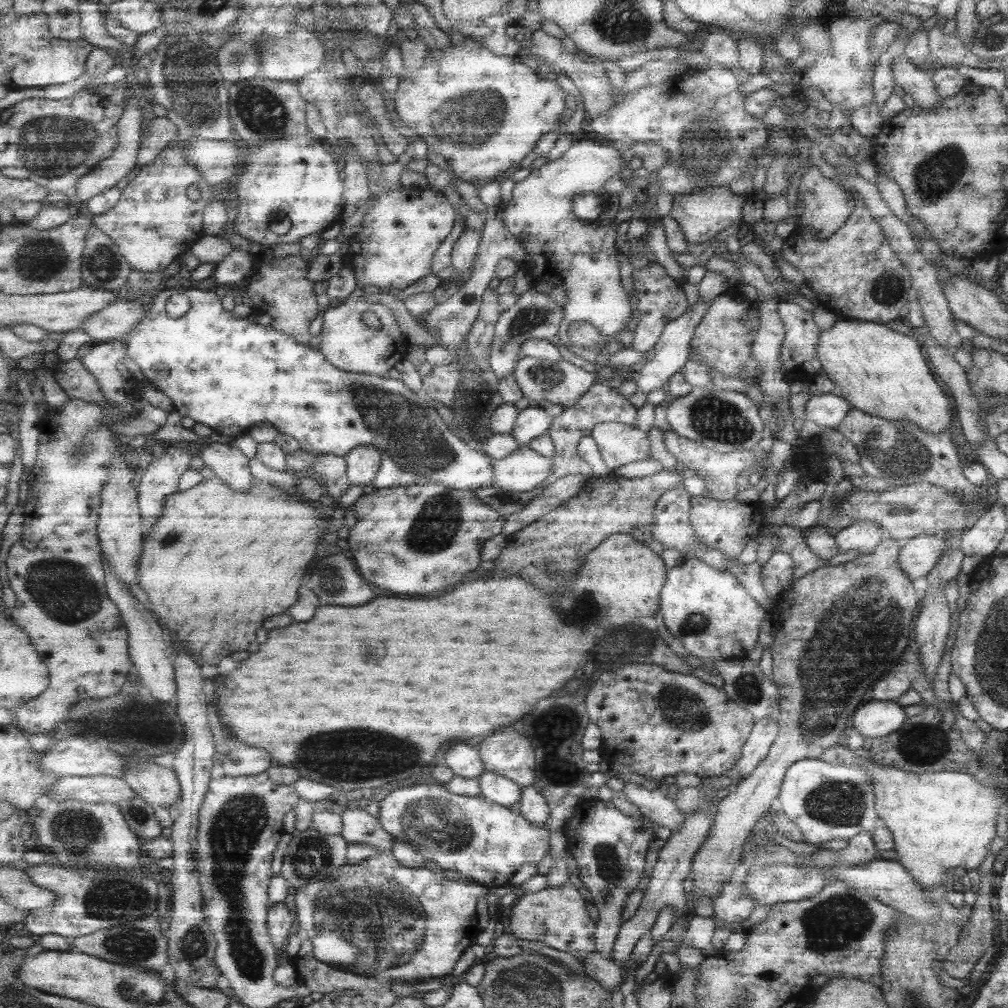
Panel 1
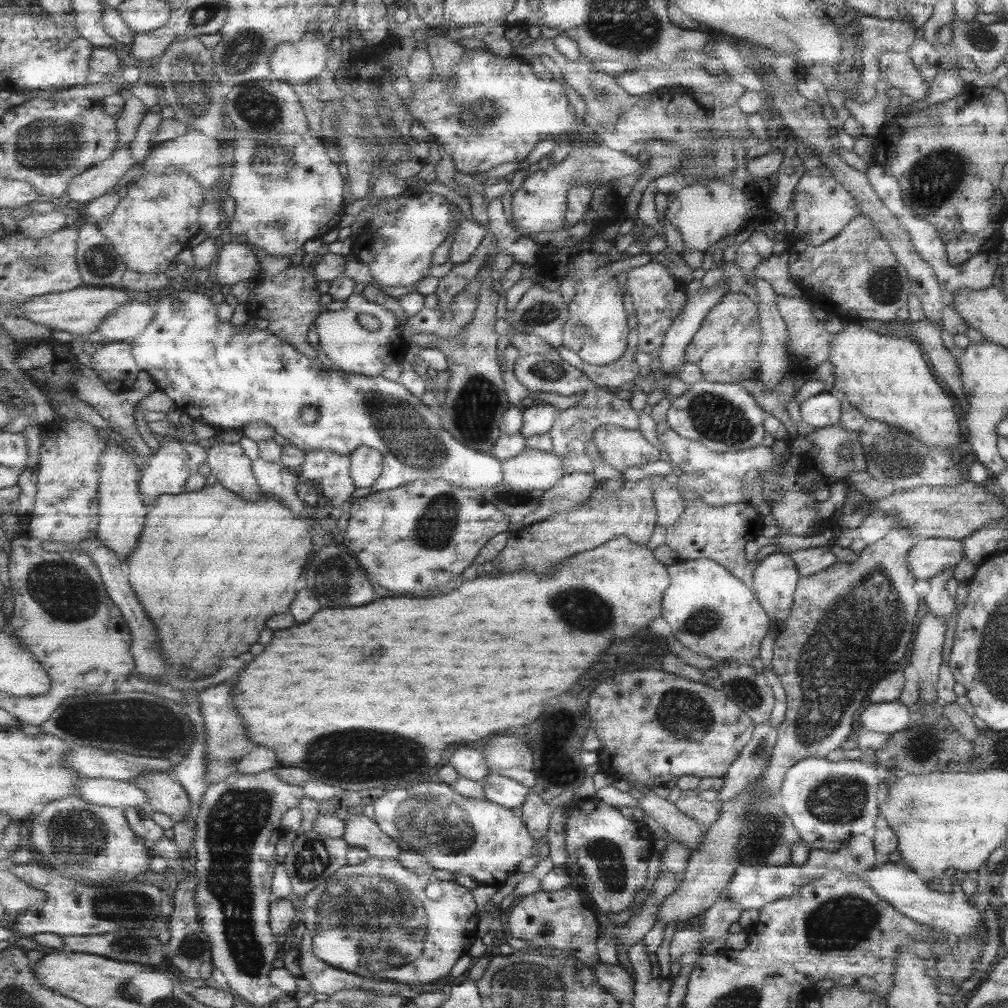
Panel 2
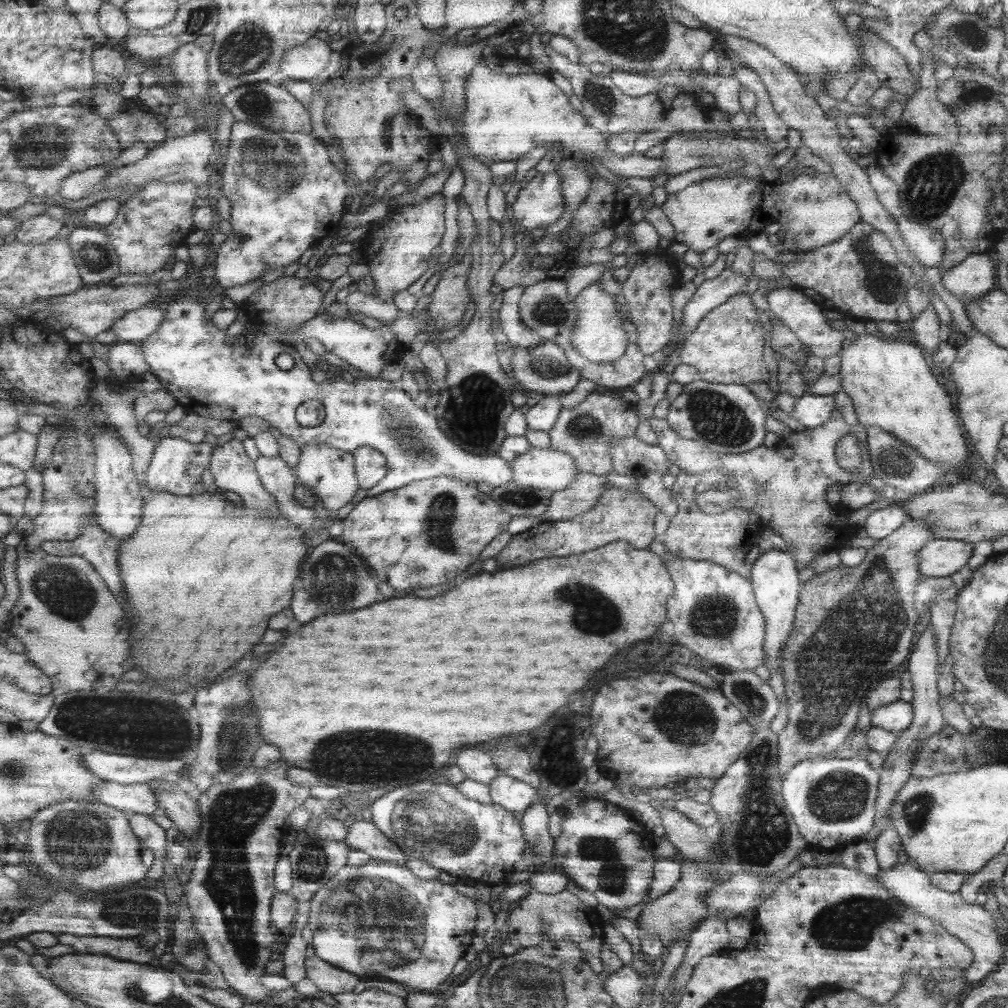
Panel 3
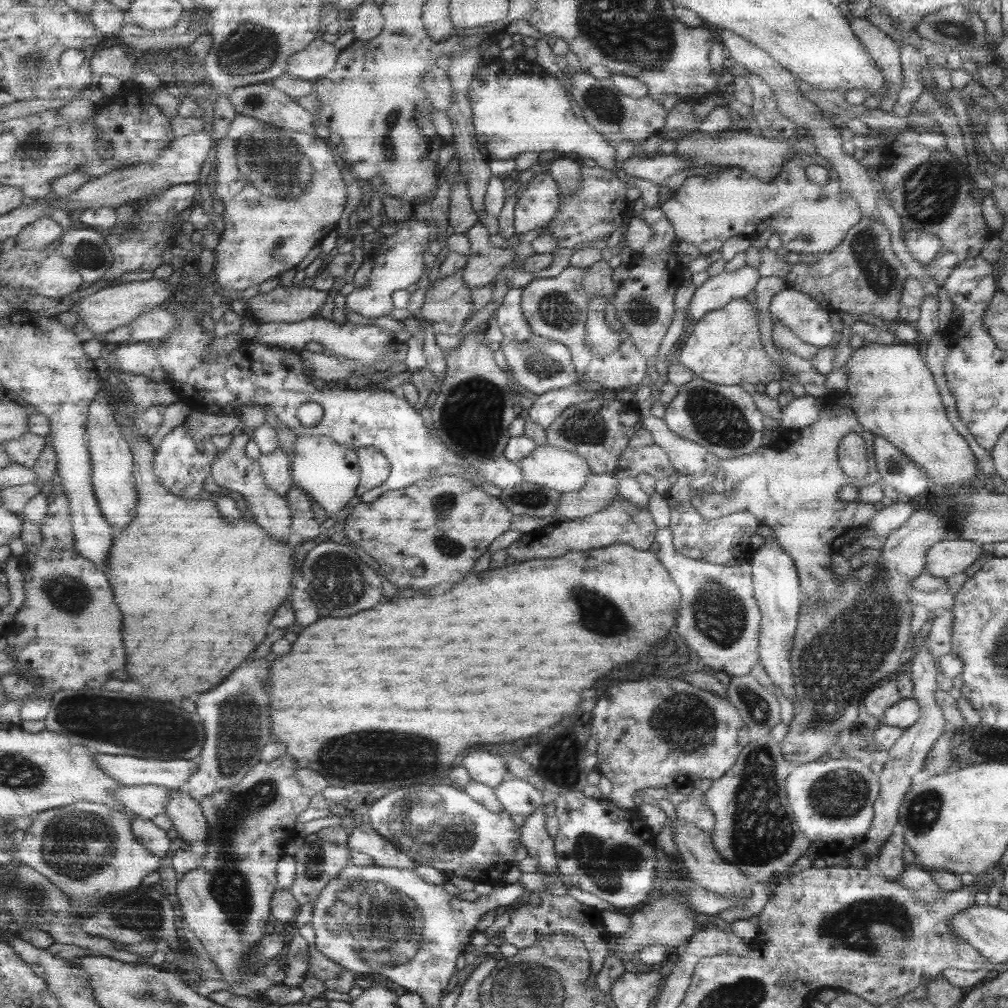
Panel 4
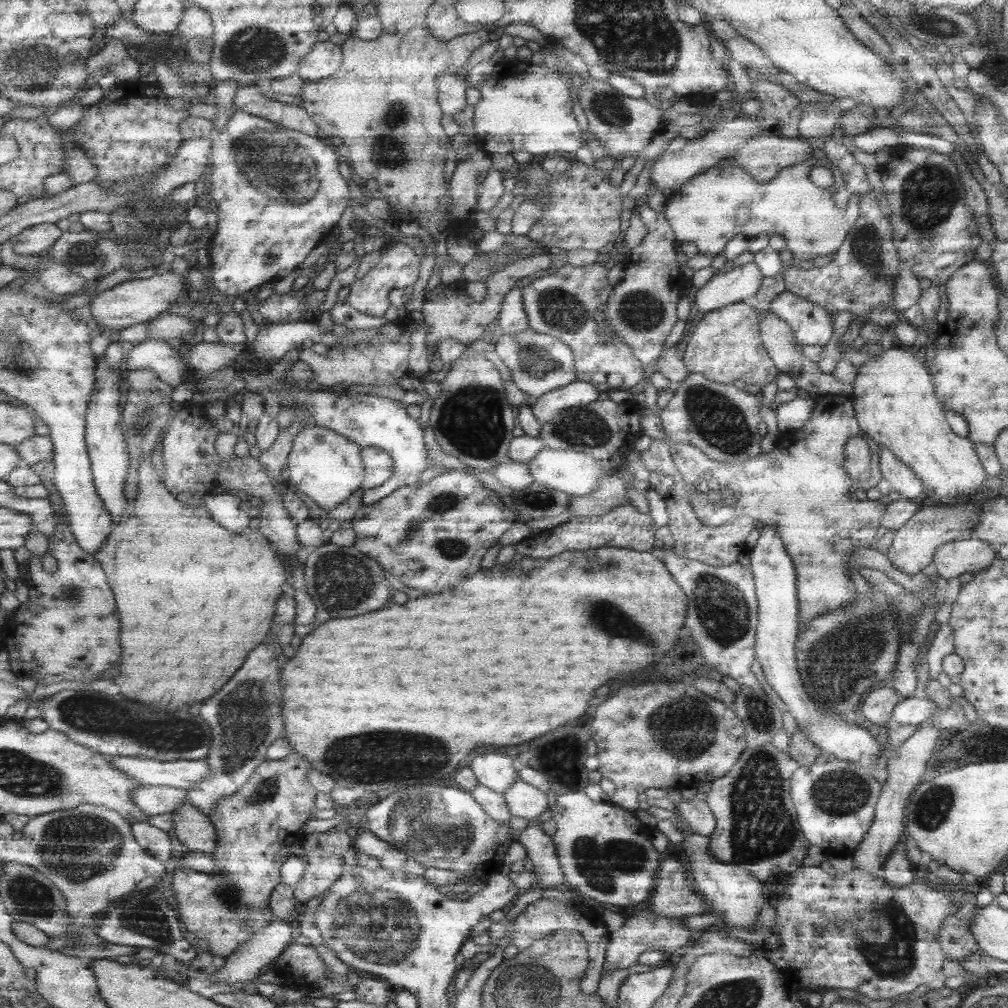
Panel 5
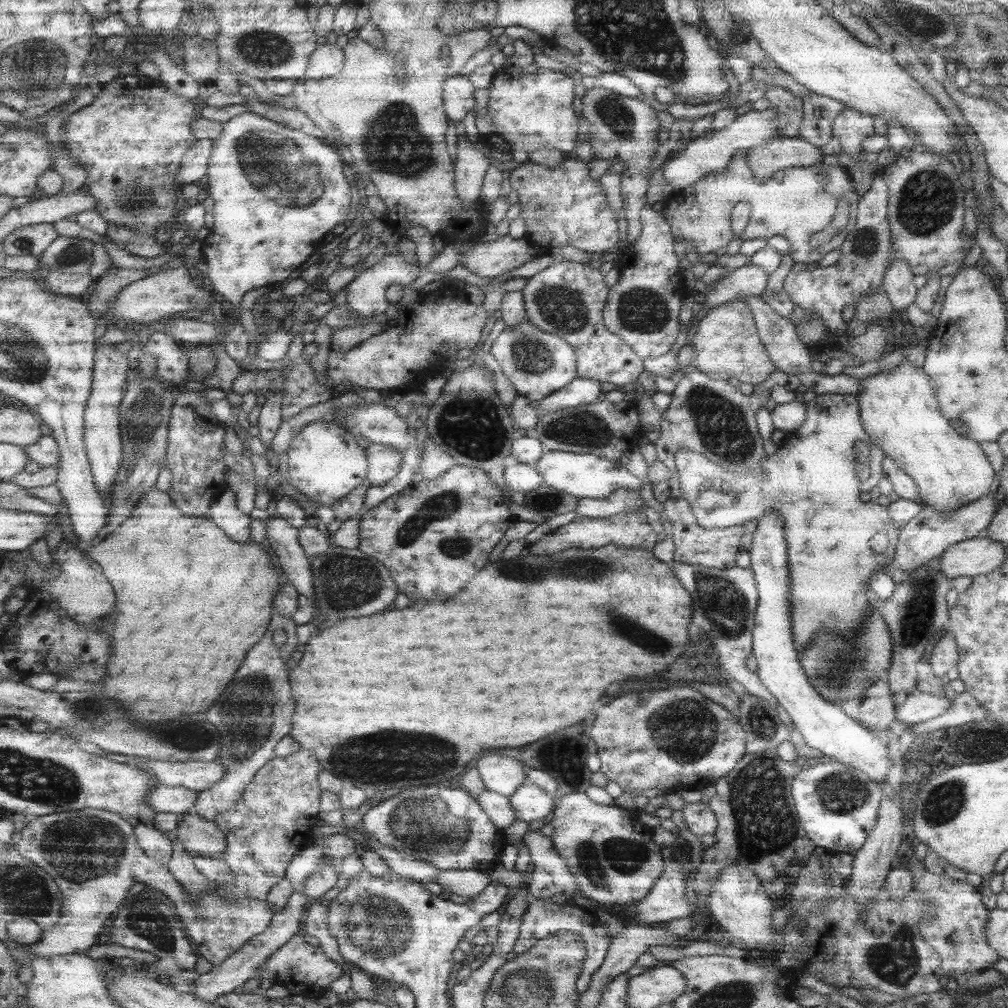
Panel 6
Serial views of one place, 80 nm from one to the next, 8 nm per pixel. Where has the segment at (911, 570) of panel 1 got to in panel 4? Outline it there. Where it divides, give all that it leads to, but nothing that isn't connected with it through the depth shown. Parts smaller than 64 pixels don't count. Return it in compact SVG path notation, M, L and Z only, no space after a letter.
M961 538L941 540L928 548L924 571L946 580L971 567L978 558L982 558L984 549L987 551L986 547Z

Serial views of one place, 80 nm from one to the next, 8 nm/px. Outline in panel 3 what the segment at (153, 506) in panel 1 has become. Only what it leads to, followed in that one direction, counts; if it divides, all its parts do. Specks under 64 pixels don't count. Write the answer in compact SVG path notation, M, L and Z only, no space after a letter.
M166 436L156 443L149 470L146 474L146 488L151 491L167 491L177 496L194 496L205 470L210 470L215 445L192 443L181 437Z

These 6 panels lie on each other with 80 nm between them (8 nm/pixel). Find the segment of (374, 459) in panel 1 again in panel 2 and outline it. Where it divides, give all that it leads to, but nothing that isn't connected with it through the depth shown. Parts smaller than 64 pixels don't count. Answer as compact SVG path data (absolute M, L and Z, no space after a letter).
M359 447L350 456L352 477L357 488L372 488L377 481L381 480L382 472L385 470L385 458L380 450Z

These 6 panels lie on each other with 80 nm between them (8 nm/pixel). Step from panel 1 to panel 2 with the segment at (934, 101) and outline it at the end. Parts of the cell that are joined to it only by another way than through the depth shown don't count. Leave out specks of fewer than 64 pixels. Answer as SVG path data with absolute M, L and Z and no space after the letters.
M880 52L876 58L876 66L880 80L886 80L889 87L908 96L912 102L920 102L927 96L929 86L906 53Z

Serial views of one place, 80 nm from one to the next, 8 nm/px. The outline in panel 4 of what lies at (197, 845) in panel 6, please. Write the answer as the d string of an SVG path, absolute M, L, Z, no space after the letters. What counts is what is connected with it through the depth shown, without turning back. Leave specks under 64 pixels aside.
M172 790L172 797L166 813L178 833L178 844L191 846L196 842L208 844L210 826L199 801L189 792Z

